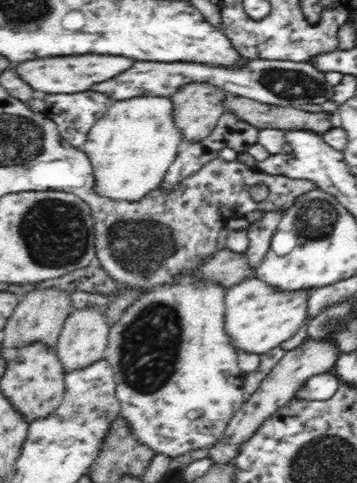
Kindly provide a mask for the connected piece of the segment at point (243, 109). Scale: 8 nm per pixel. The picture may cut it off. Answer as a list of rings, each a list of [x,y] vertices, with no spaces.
[[[228,96],[224,106],[235,117],[259,129],[311,130],[319,135],[325,133],[331,124],[331,114],[309,113],[297,108],[264,104],[241,96]]]

